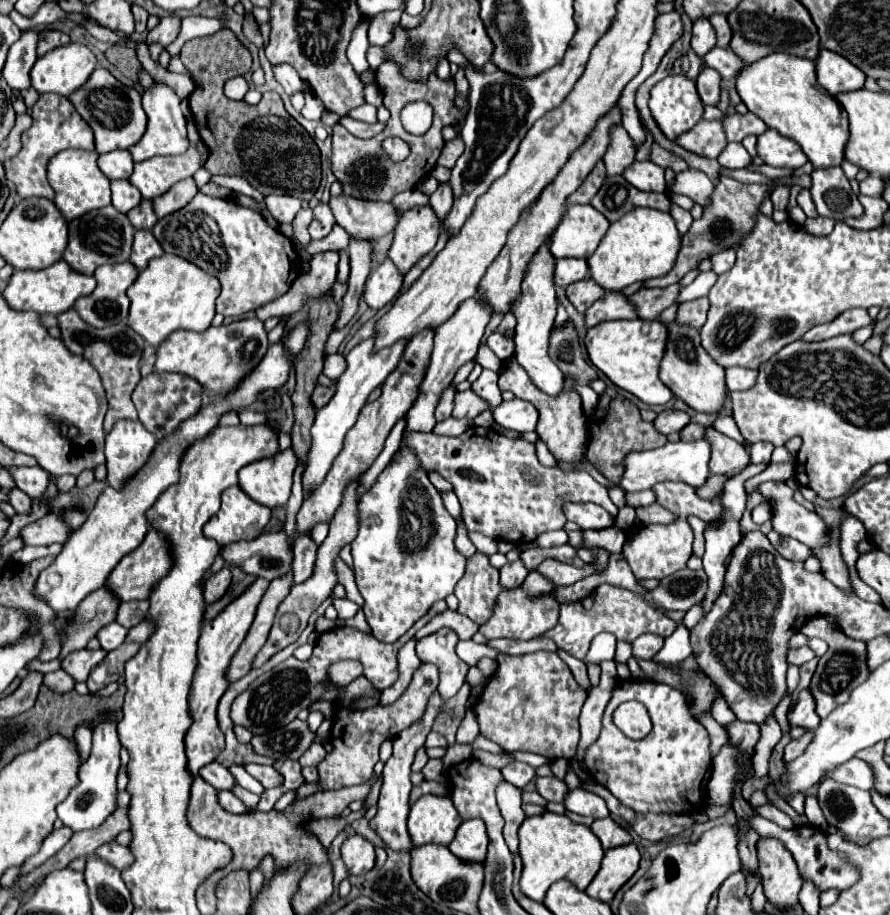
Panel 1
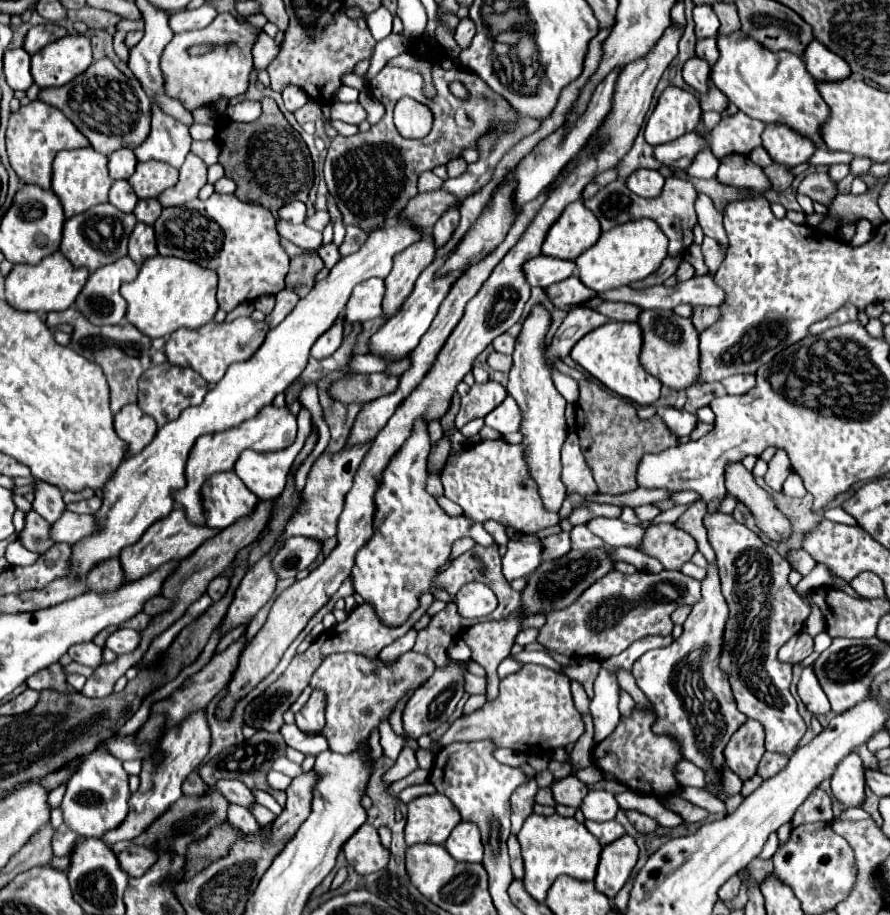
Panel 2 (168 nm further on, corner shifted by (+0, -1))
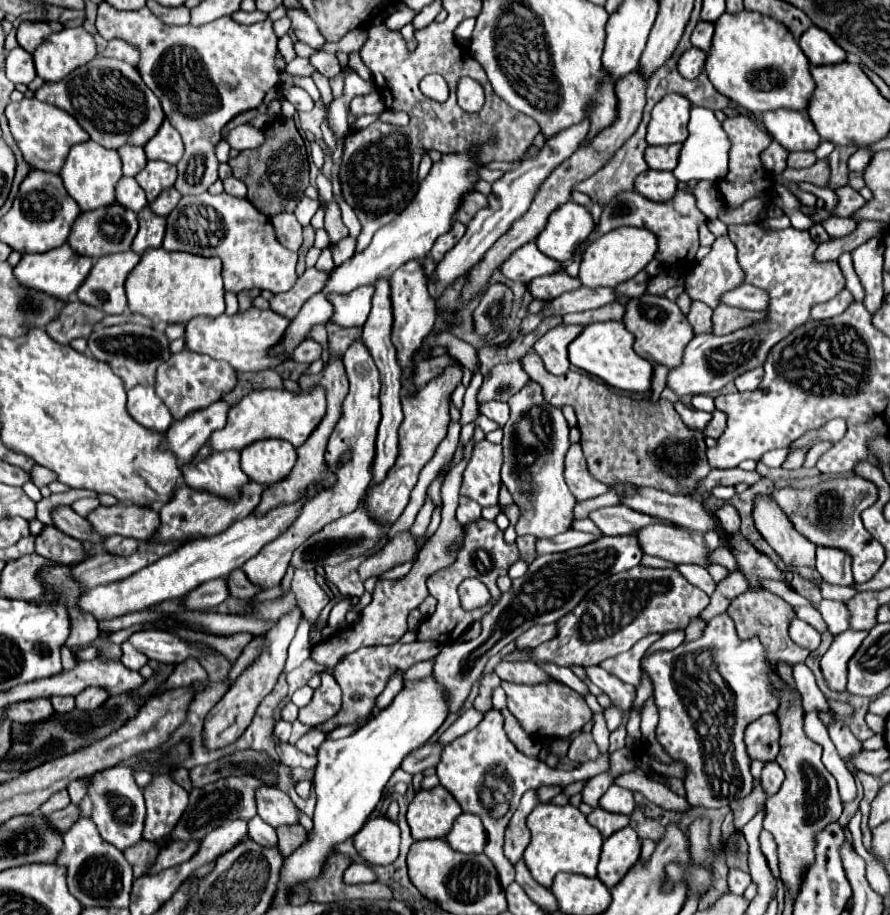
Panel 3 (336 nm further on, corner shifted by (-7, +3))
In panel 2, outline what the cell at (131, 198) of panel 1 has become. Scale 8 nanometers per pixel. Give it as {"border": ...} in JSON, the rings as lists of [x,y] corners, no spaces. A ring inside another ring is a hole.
{"border":[[[114,181],[112,189],[110,189],[110,203],[124,213],[132,213],[138,203],[138,197],[132,191],[128,181]]]}

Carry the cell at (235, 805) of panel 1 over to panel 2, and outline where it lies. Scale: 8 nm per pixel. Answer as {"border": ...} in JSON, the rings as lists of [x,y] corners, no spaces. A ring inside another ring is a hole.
{"border":[[[230,805],[230,809],[228,809],[228,821],[242,835],[254,835],[260,829],[260,825],[254,819],[254,815],[248,809],[240,807],[240,805]]]}

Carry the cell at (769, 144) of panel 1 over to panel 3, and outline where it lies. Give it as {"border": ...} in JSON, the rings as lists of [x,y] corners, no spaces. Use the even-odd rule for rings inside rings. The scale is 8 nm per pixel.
{"border":[[[779,109],[771,113],[763,113],[761,117],[771,137],[789,153],[815,151],[821,143],[821,137],[805,111]]]}

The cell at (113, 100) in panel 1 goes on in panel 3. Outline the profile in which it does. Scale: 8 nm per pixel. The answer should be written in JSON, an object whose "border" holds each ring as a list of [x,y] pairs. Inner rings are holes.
{"border":[[[95,57],[59,83],[45,83],[35,91],[35,97],[73,115],[89,137],[107,149],[119,149],[123,145],[143,147],[165,119],[159,99],[143,83],[139,71],[125,61],[109,57]]]}

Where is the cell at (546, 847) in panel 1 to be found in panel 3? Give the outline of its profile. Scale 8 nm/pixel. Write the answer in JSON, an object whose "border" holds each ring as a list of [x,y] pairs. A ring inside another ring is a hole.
{"border":[[[537,805],[527,817],[527,827],[531,831],[531,843],[525,849],[525,863],[531,871],[533,879],[543,887],[551,887],[553,877],[559,871],[565,873],[581,873],[587,877],[597,877],[597,863],[603,847],[601,833],[587,823],[585,815],[573,805]]]}

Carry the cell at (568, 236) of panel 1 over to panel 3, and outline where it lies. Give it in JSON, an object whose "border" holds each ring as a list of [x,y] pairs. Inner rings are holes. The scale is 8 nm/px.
{"border":[[[569,201],[551,213],[545,229],[537,237],[537,247],[547,257],[567,261],[593,229],[595,221],[587,207]]]}

